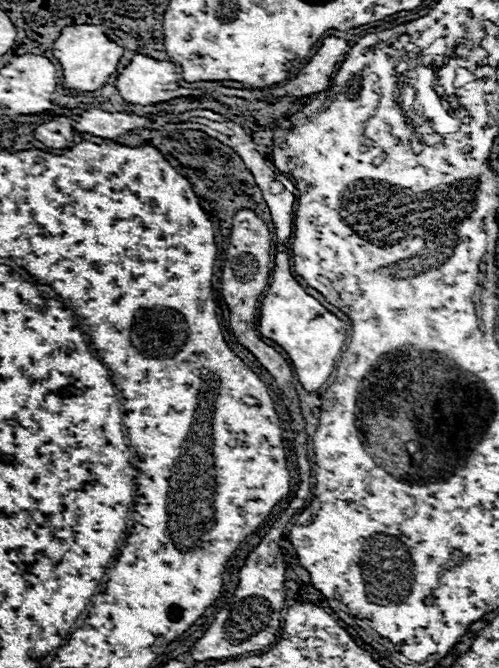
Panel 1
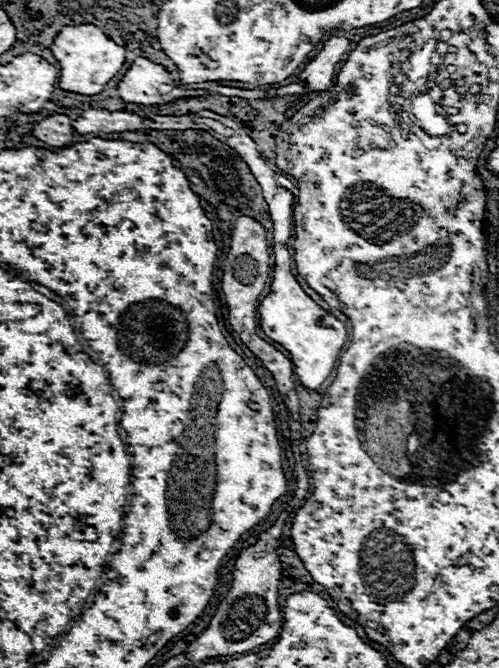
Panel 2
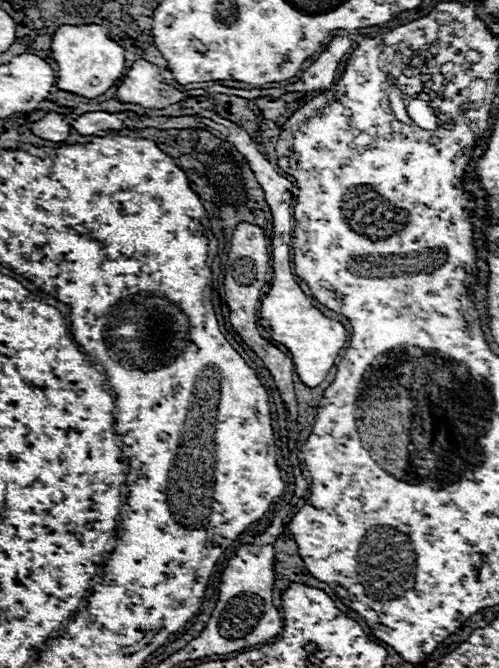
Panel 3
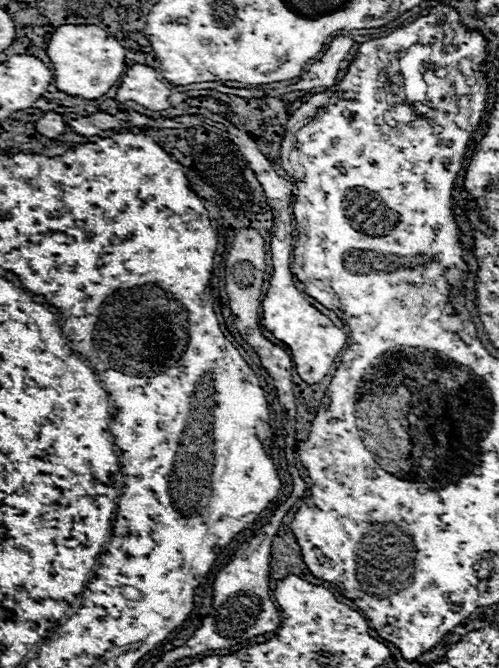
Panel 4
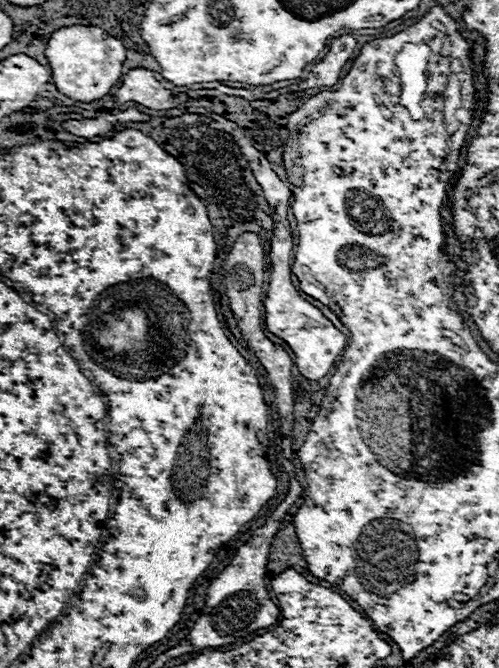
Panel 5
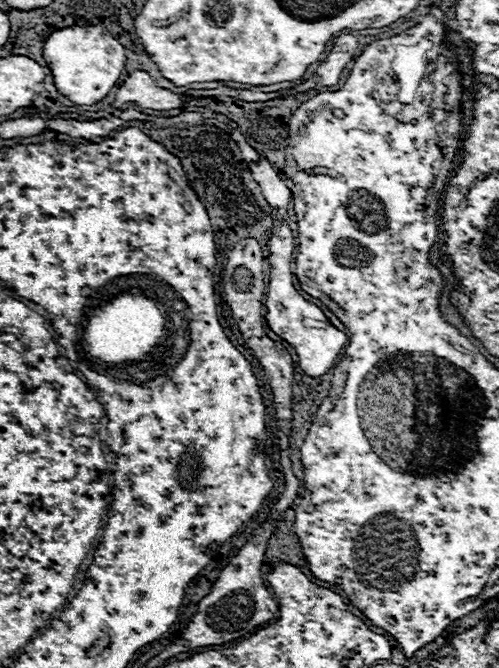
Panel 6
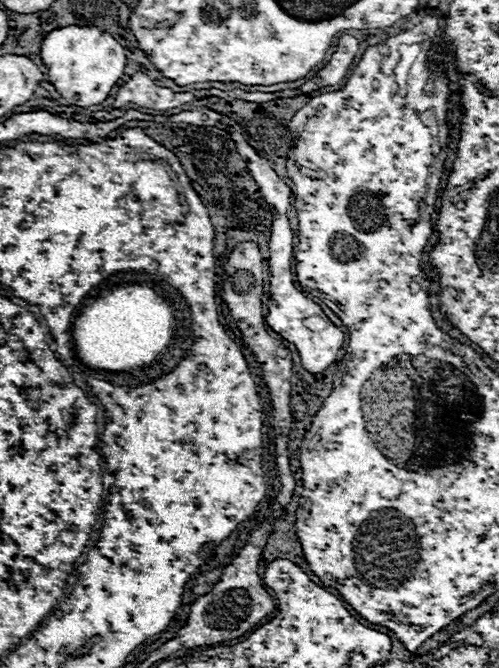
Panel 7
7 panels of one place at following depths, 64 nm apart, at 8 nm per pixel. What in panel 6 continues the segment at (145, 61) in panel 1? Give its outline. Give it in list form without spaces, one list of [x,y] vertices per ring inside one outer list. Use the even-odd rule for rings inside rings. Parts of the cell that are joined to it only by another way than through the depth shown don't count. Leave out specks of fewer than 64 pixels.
[[[136,70],[128,74],[124,84],[118,88],[114,106],[120,108],[124,102],[134,102],[142,108],[172,110],[172,108],[180,108],[186,102],[186,96],[188,94],[174,94],[166,88],[158,88],[148,72]]]

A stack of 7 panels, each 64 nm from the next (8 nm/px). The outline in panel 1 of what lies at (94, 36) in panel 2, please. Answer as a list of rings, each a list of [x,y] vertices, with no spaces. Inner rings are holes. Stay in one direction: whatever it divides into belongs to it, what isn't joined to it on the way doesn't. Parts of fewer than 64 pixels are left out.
[[[80,24],[80,26],[66,26],[60,32],[60,36],[54,42],[52,54],[62,66],[64,88],[72,88],[80,92],[94,92],[94,90],[100,90],[106,84],[106,80],[118,70],[124,50],[122,46],[112,42],[98,26]]]

